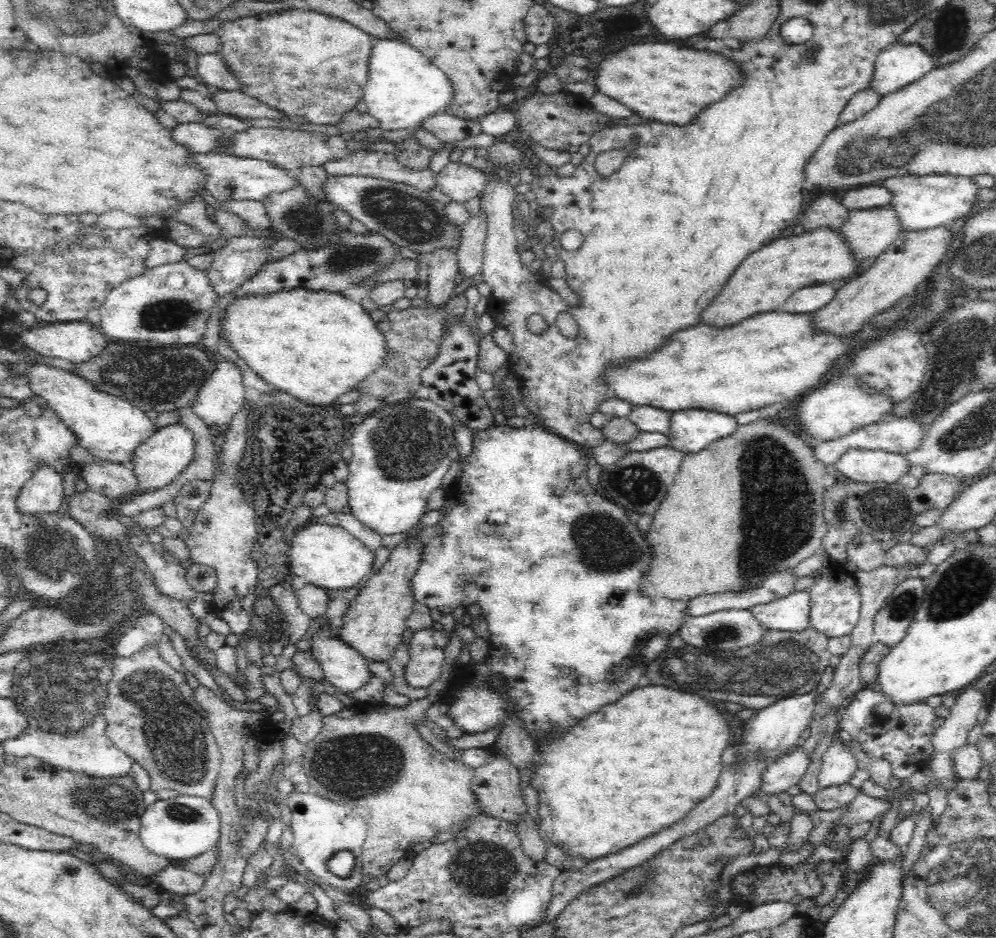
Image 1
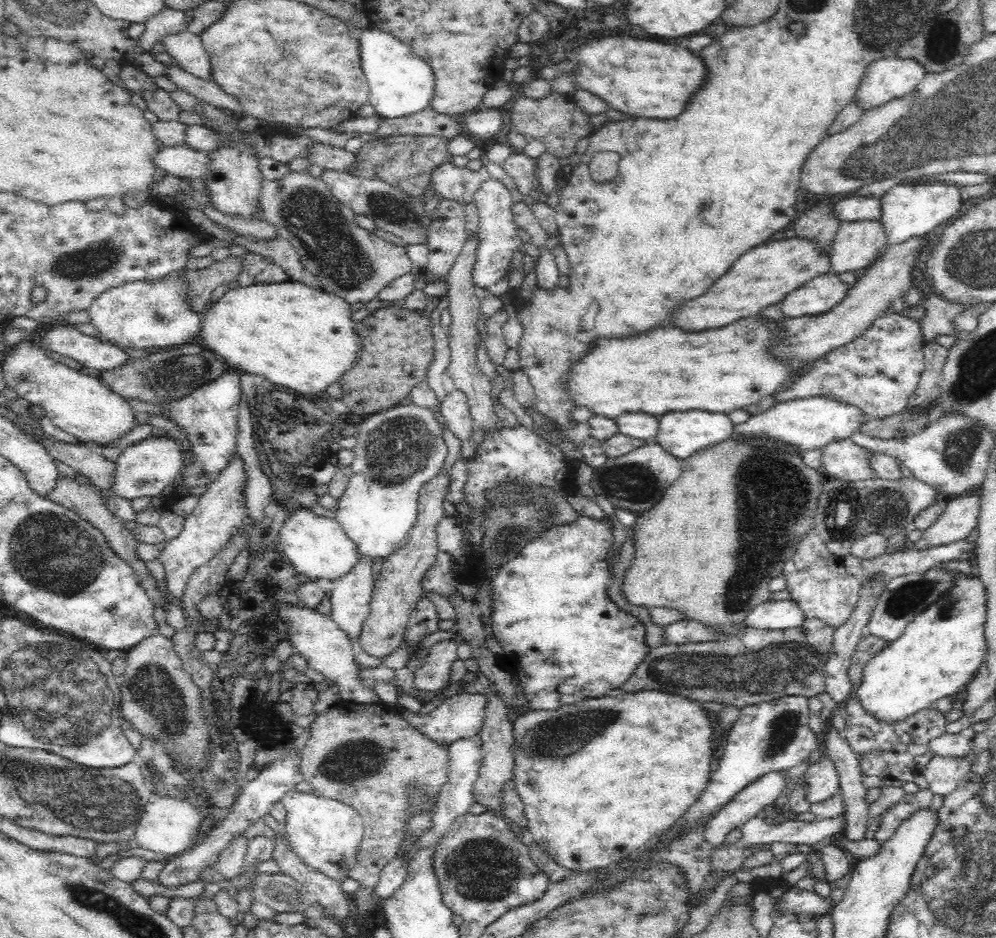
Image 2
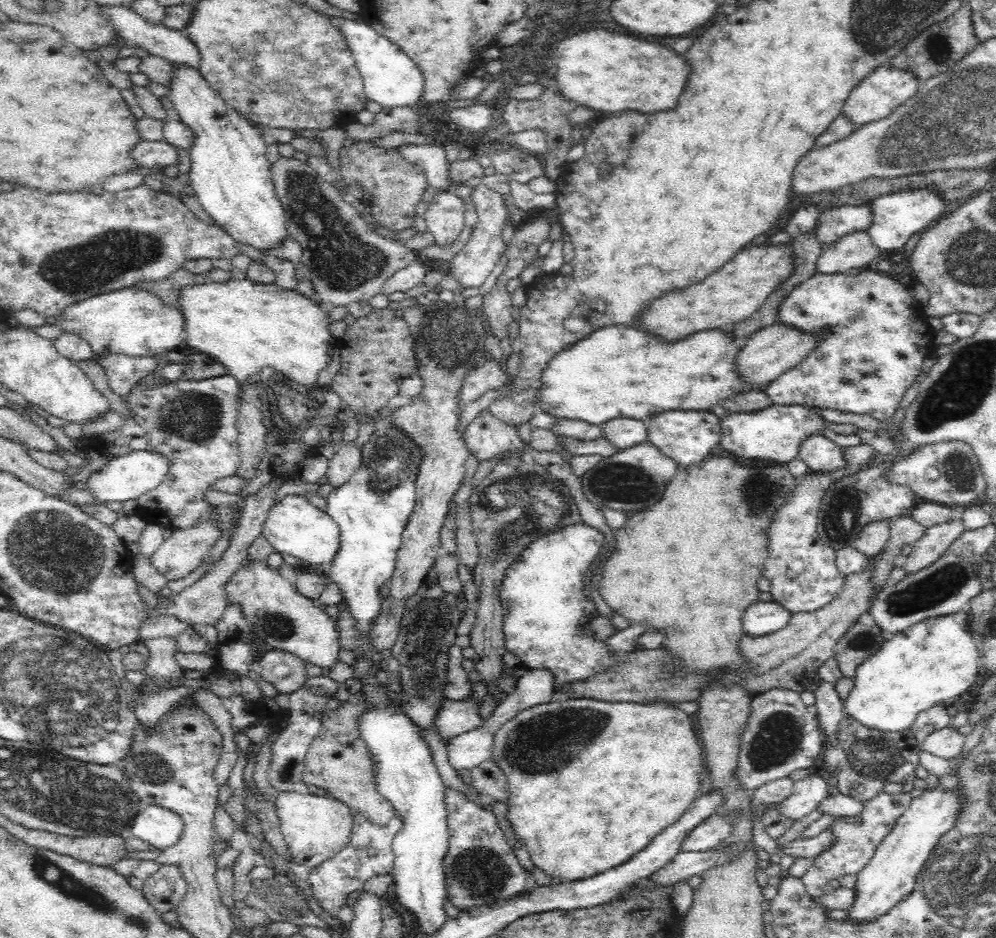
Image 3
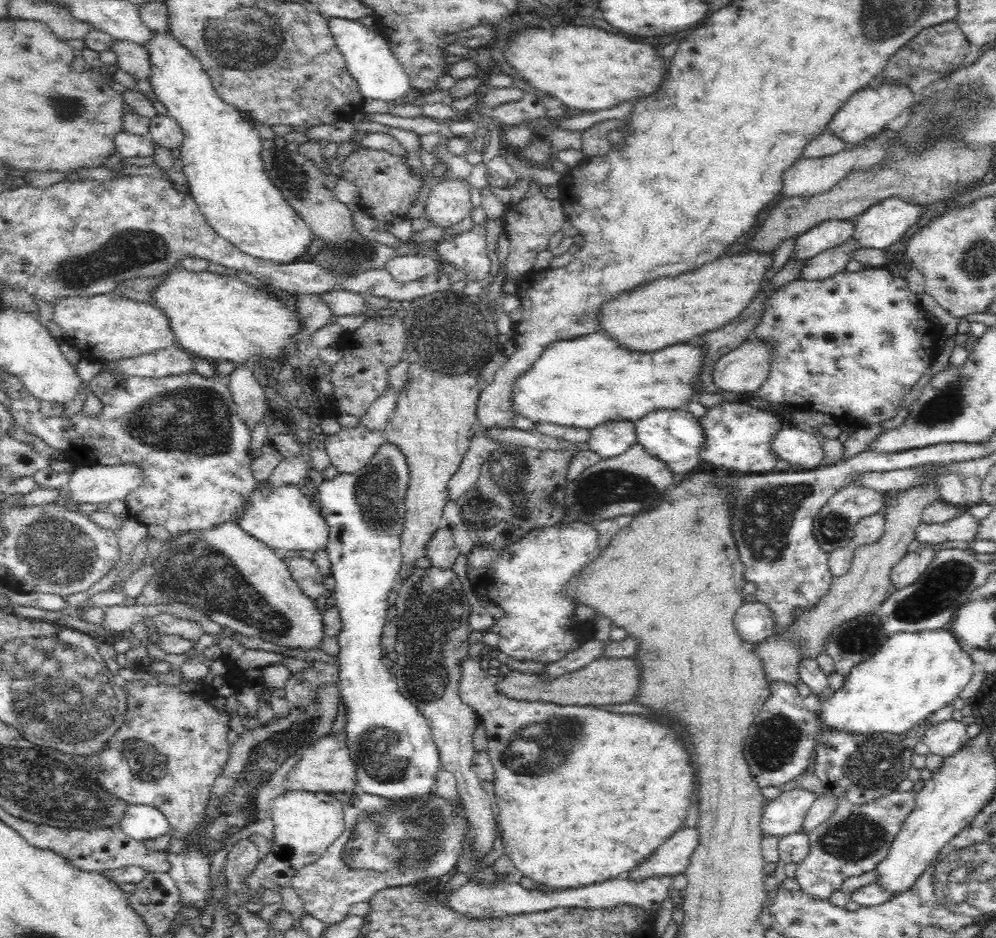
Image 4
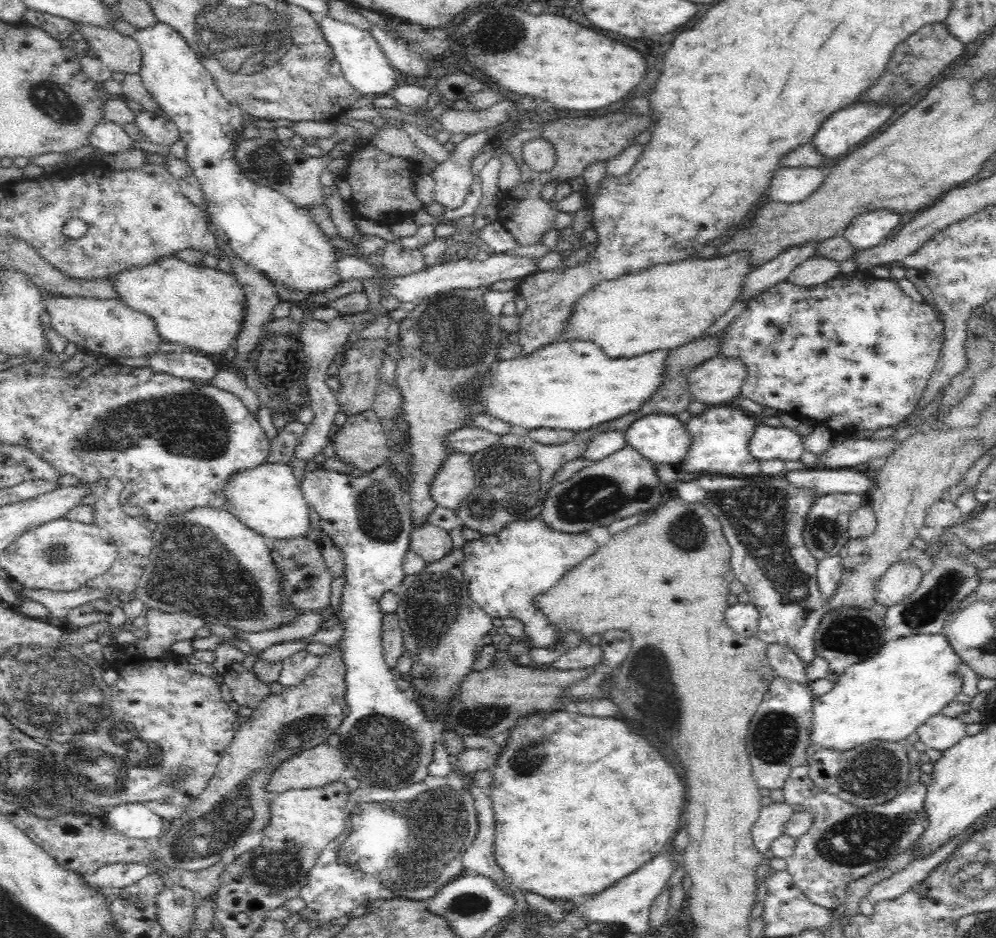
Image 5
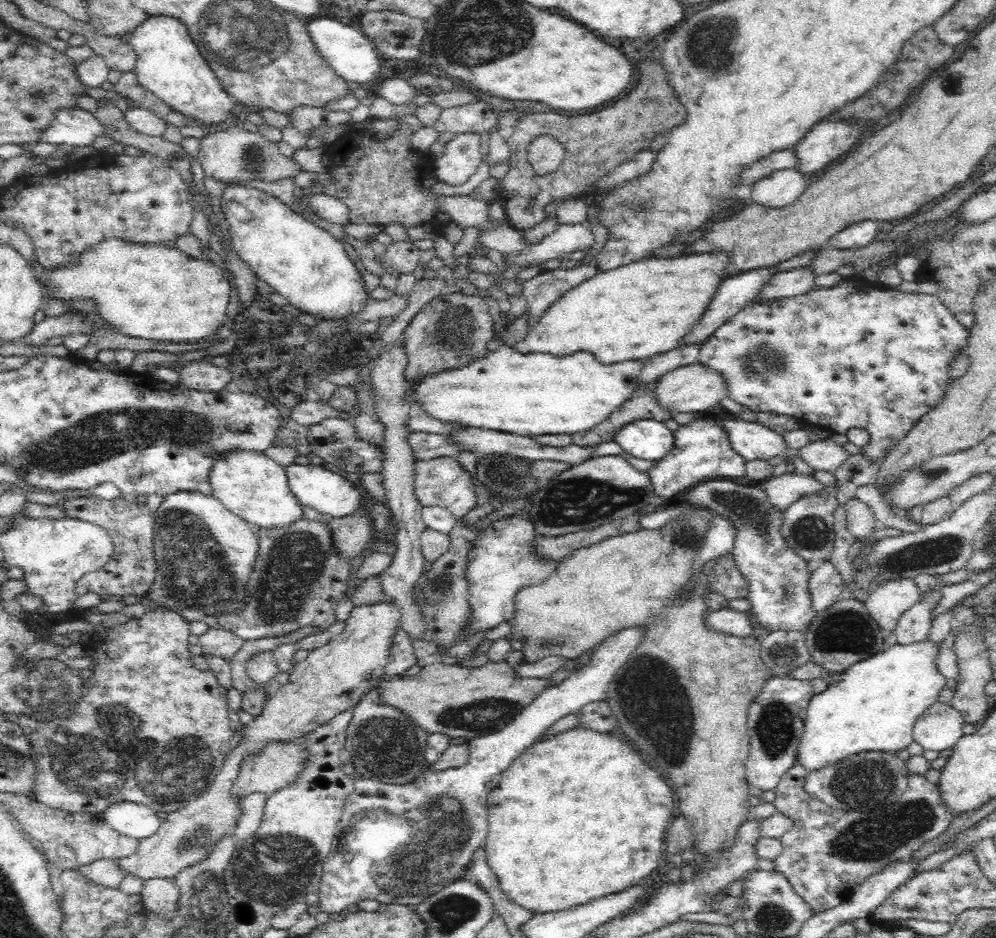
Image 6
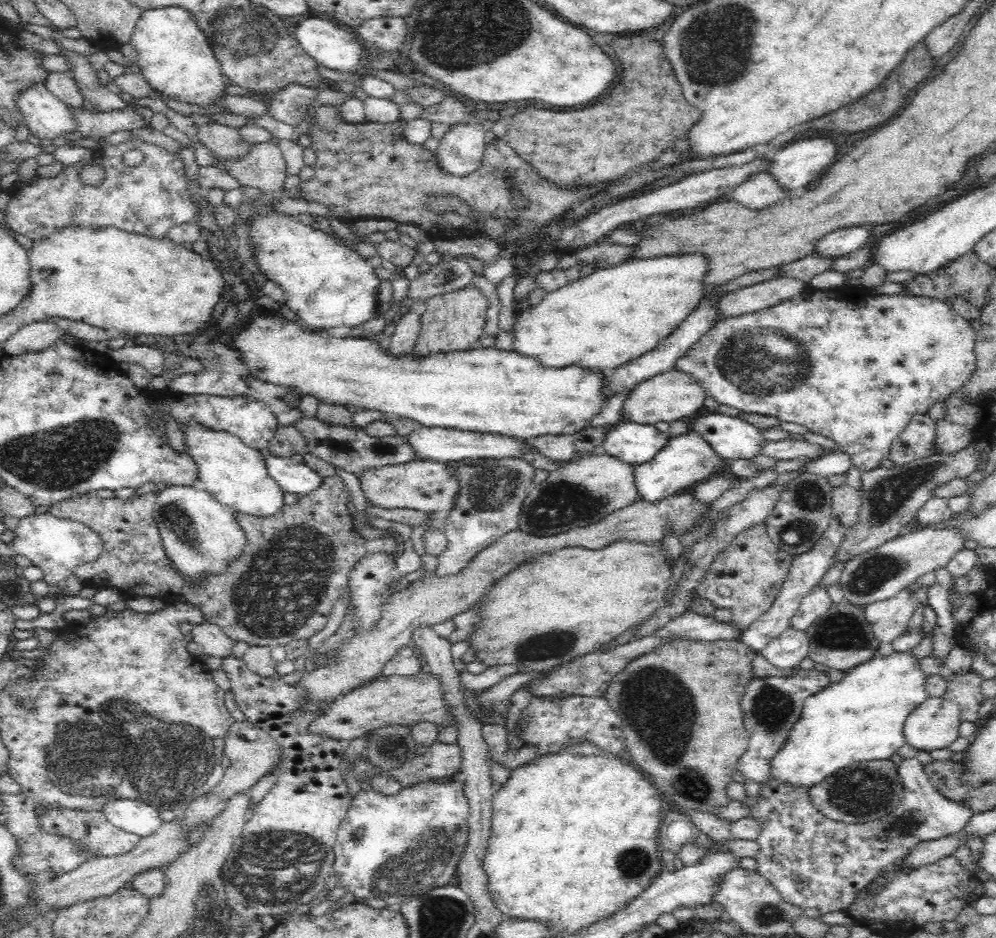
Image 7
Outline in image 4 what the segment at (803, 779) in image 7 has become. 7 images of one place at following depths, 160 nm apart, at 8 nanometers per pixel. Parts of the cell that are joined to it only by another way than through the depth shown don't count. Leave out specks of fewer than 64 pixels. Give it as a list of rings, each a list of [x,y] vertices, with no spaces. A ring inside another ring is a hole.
[[[951,625],[940,630],[922,632],[898,631],[890,635],[874,656],[856,664],[847,673],[844,685],[821,702],[817,718],[827,731],[843,732],[847,735],[892,734],[901,735],[921,724],[931,714],[952,705],[958,694],[972,679],[973,660],[963,651],[964,646],[953,635]]]

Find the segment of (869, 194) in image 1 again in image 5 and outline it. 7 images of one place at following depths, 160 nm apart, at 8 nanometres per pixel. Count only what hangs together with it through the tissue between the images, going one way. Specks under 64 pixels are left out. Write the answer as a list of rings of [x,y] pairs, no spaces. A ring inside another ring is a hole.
[[[816,242],[800,244],[780,254],[774,260],[753,267],[742,279],[735,302],[748,302],[768,288],[780,284],[801,263],[814,256]]]

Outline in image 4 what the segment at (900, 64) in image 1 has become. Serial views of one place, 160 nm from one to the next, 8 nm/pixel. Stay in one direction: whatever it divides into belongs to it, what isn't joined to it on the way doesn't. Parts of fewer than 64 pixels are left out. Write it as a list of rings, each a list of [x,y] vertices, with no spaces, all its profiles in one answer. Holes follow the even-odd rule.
[[[878,76],[873,80],[873,84],[870,84],[870,87],[864,88],[850,96],[846,104],[843,104],[832,117],[832,120],[828,123],[827,130],[831,132],[832,136],[837,136],[837,139],[844,144],[856,146],[862,140],[880,133],[883,129],[900,123],[907,111],[915,103],[916,97],[908,89],[882,83]]]

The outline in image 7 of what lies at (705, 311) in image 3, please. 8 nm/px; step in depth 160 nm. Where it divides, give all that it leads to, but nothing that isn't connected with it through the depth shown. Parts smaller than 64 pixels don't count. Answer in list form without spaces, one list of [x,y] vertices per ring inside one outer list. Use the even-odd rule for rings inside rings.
[[[697,253],[678,256],[656,256],[656,258],[630,259],[610,268],[592,271],[588,276],[565,284],[563,287],[557,288],[552,292],[547,292],[536,306],[532,306],[532,308],[528,307],[523,311],[520,310],[516,322],[512,322],[514,329],[513,351],[522,356],[535,358],[539,362],[539,365],[544,368],[558,369],[577,366],[583,371],[604,371],[607,373],[615,369],[617,366],[620,366],[629,360],[638,358],[645,352],[652,350],[660,340],[666,338],[666,336],[668,336],[691,312],[697,310],[699,303],[702,300],[701,290],[704,288],[704,284],[701,283],[701,280],[705,273],[705,261],[706,259]]]

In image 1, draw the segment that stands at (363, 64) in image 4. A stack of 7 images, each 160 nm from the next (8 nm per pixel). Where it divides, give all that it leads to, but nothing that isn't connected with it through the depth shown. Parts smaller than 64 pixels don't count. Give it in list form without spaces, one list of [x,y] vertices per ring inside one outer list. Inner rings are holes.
[[[369,35],[371,44],[367,66],[368,80],[363,99],[384,130],[408,129],[433,114],[442,112],[451,97],[452,88],[446,75],[417,48],[388,37]]]

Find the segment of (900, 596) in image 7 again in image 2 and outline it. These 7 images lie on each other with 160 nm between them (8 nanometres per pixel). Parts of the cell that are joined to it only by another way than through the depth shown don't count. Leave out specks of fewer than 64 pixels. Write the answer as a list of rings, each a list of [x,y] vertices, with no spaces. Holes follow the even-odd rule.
[[[978,492],[944,502],[945,510],[924,532],[914,547],[919,552],[931,550],[969,537],[977,526],[980,508]]]

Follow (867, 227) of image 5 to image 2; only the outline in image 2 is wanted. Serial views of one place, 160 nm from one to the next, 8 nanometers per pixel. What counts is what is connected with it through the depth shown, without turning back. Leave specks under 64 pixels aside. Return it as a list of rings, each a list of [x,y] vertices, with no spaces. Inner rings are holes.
[[[934,180],[915,184],[899,183],[886,191],[879,198],[881,215],[878,220],[886,237],[885,244],[896,246],[915,237],[928,236],[930,232],[935,233],[960,210],[963,201],[958,188],[955,183]]]

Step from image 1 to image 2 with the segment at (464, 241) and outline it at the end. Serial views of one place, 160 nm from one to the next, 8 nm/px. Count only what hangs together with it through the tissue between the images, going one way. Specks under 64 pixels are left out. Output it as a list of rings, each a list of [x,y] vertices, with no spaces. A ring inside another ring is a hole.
[[[477,235],[469,236],[456,257],[454,264],[443,274],[443,281],[447,284],[447,298],[449,300],[449,312],[451,314],[451,324],[449,333],[449,347],[451,350],[451,360],[445,372],[454,380],[454,384],[458,390],[466,393],[468,397],[469,412],[471,413],[472,433],[482,434],[483,437],[496,435],[504,431],[504,424],[498,418],[496,410],[494,410],[494,396],[492,395],[492,386],[488,376],[478,367],[476,360],[477,332],[476,321],[478,320],[480,301],[474,295],[475,284],[472,280],[472,263],[474,262],[475,250],[477,247]]]

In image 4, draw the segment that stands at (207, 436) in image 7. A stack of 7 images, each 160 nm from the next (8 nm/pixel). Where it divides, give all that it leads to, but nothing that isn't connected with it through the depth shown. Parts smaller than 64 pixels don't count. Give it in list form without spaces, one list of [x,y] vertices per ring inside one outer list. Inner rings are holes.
[[[270,479],[258,481],[243,505],[240,527],[246,533],[260,539],[276,550],[308,550],[312,553],[324,550],[327,543],[327,526],[310,500],[294,484],[274,484]]]

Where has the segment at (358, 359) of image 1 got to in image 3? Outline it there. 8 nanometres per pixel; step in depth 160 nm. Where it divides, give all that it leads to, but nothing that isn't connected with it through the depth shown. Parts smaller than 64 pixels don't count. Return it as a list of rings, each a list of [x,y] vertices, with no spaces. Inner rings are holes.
[[[230,279],[225,282],[182,285],[178,289],[176,307],[183,316],[183,345],[193,352],[213,356],[238,382],[257,376],[262,368],[271,367],[300,385],[314,387],[318,374],[330,362],[330,348],[337,342],[327,331],[330,322],[328,312],[321,310],[316,300],[296,290],[284,290],[276,284]]]

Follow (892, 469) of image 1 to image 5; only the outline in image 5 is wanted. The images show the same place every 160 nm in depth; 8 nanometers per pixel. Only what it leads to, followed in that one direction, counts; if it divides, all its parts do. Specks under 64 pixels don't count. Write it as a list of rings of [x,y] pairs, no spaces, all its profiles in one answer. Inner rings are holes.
[[[758,424],[750,434],[746,446],[748,453],[758,461],[778,459],[787,463],[800,461],[804,454],[802,437],[787,427],[775,428]]]

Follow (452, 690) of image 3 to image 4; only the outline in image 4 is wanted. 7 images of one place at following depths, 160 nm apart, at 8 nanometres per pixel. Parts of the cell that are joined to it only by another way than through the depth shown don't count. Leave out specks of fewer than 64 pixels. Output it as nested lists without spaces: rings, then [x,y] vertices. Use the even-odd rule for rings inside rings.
[[[468,656],[461,664],[462,678],[460,692],[462,701],[470,705],[484,721],[485,736],[487,738],[486,751],[493,769],[495,770],[494,785],[494,806],[497,813],[497,824],[504,846],[504,854],[510,858],[514,868],[524,876],[530,878],[536,884],[550,886],[553,890],[560,891],[574,889],[601,883],[614,878],[621,878],[629,870],[637,867],[643,860],[646,860],[663,842],[666,842],[674,832],[683,828],[683,823],[688,814],[690,801],[696,788],[695,771],[692,772],[688,764],[688,756],[682,746],[676,742],[676,736],[648,720],[642,720],[638,716],[618,714],[606,711],[602,707],[570,705],[558,706],[551,703],[530,703],[508,699],[495,691],[495,684],[498,677],[490,675],[486,667],[488,657]]]

